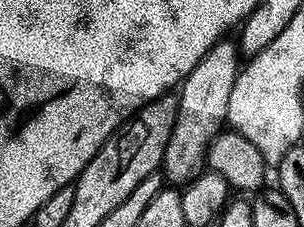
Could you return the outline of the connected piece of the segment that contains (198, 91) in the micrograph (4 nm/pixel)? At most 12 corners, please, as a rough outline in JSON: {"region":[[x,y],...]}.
{"region":[[222,38],[176,93],[160,167],[184,186],[229,119],[243,60]]}

